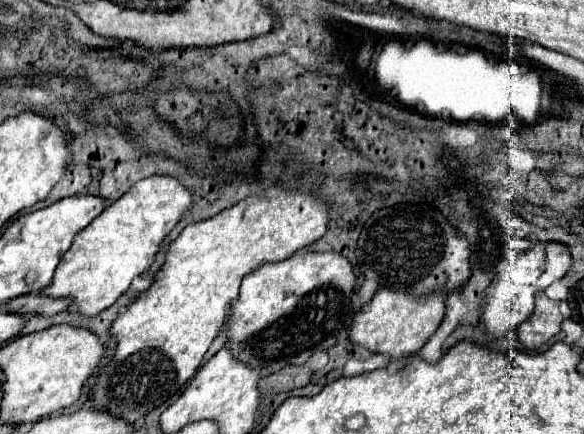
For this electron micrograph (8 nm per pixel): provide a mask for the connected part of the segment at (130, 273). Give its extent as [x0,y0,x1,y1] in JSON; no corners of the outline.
[43,174,193,316]

